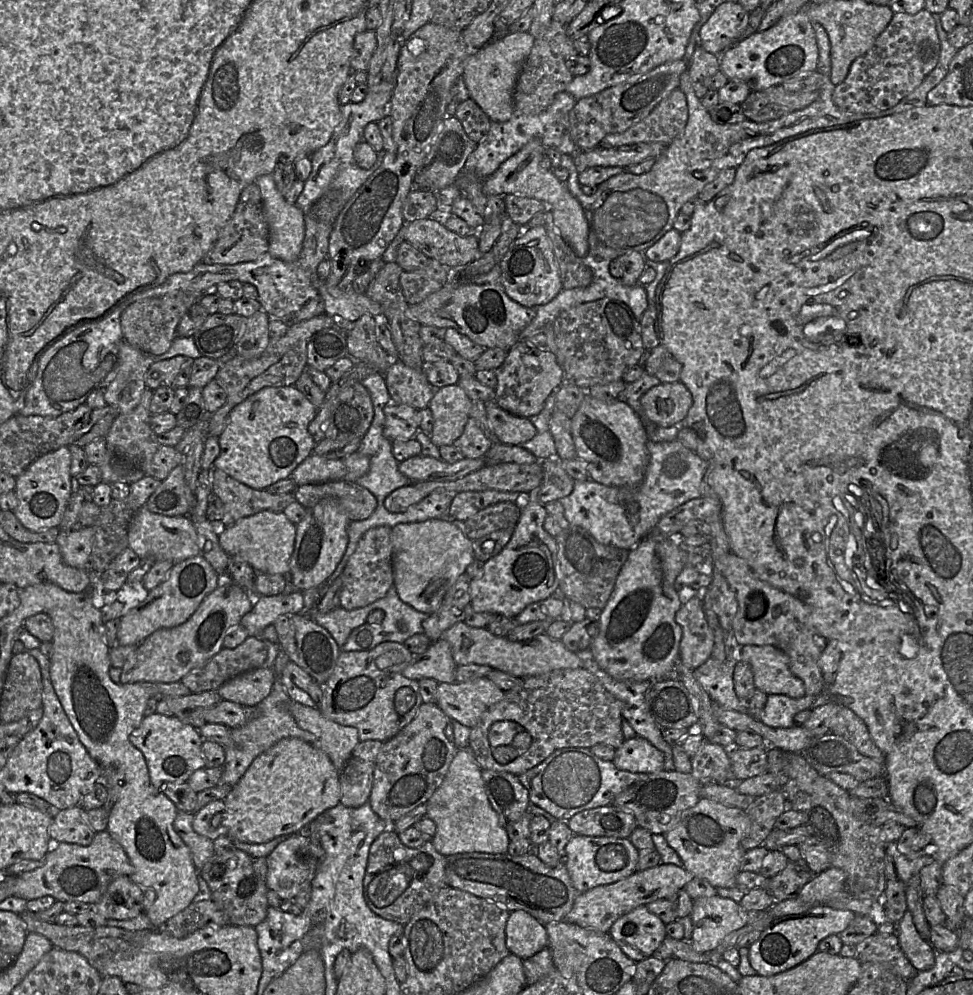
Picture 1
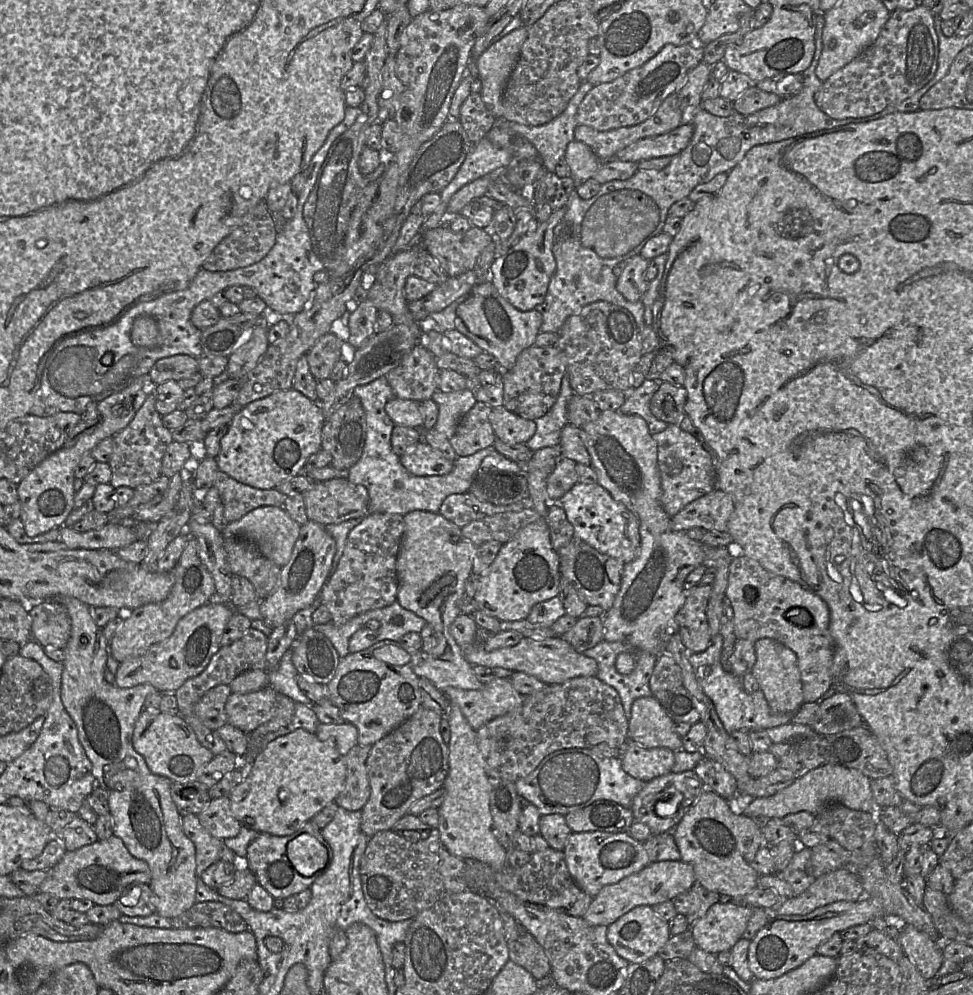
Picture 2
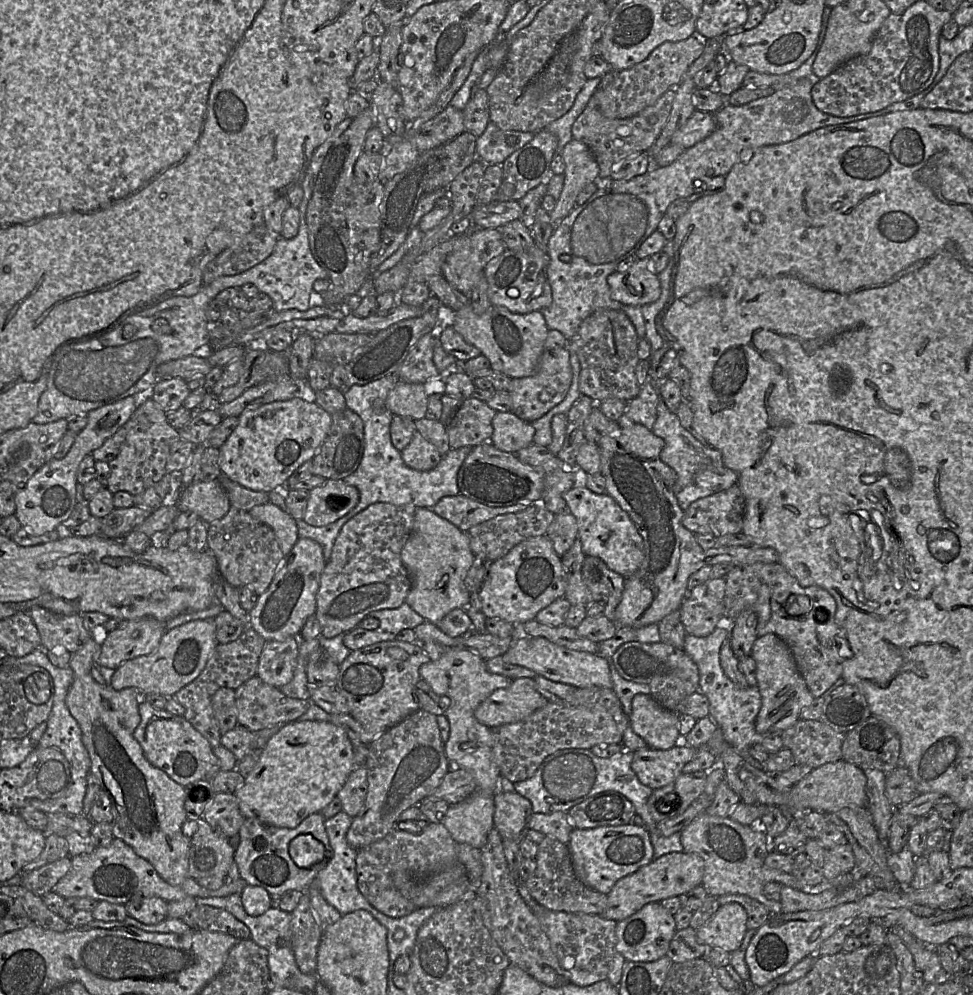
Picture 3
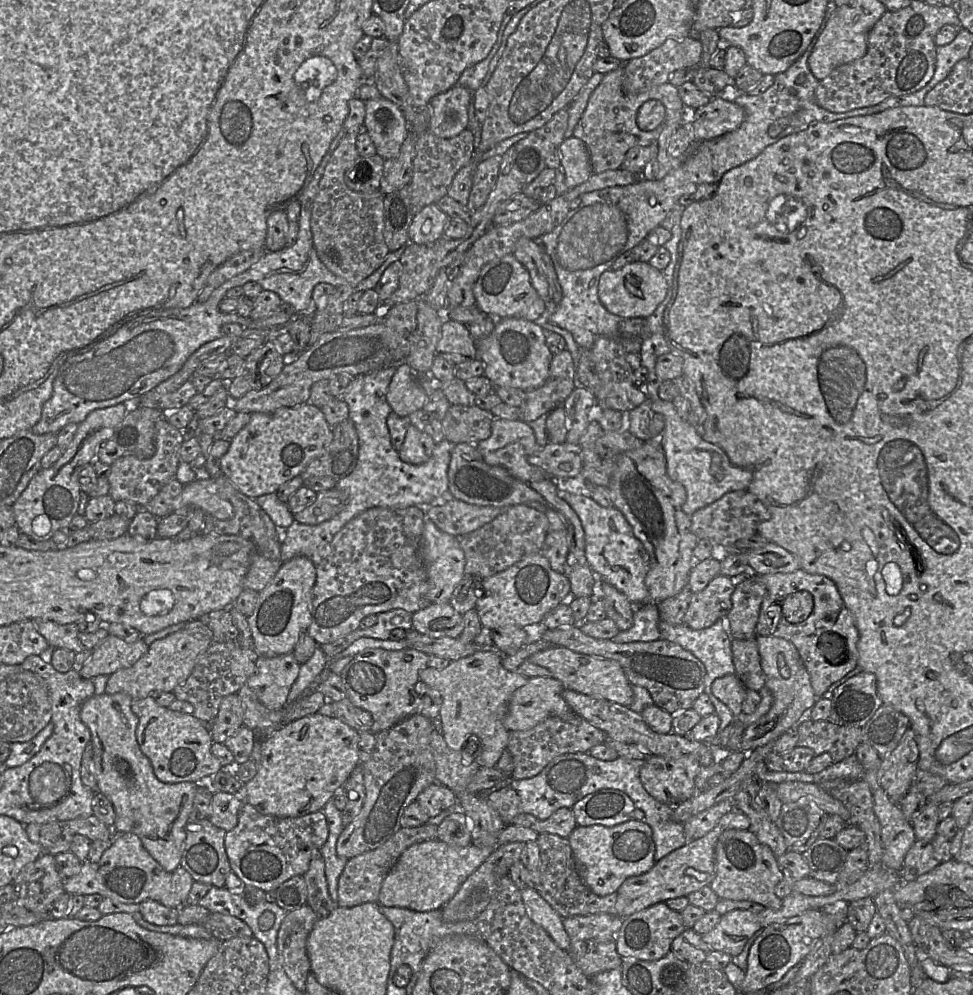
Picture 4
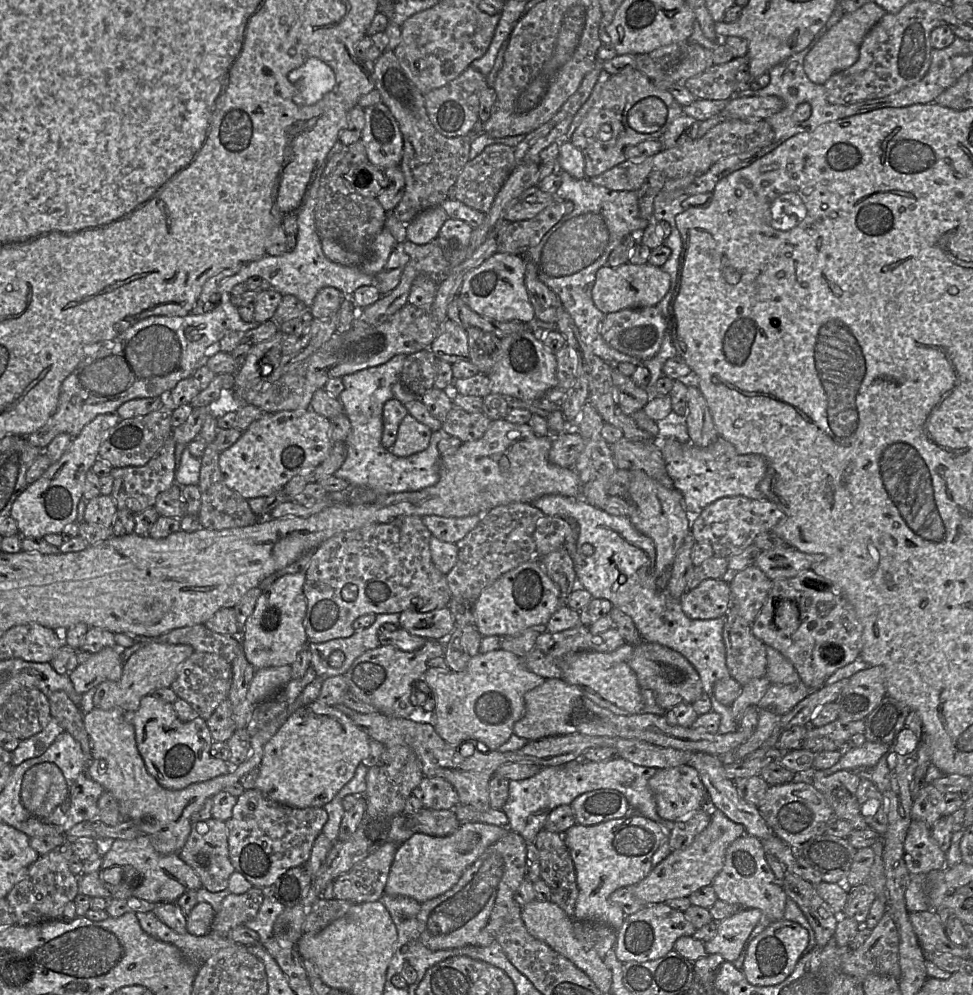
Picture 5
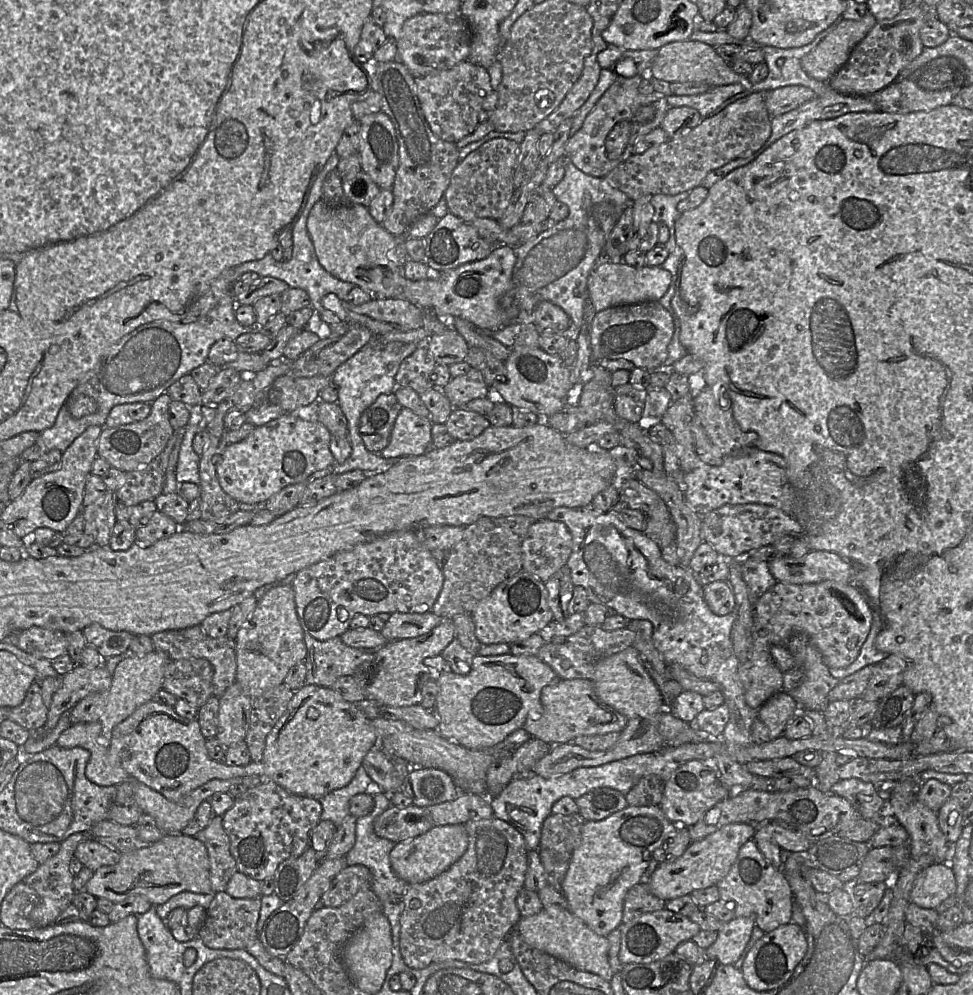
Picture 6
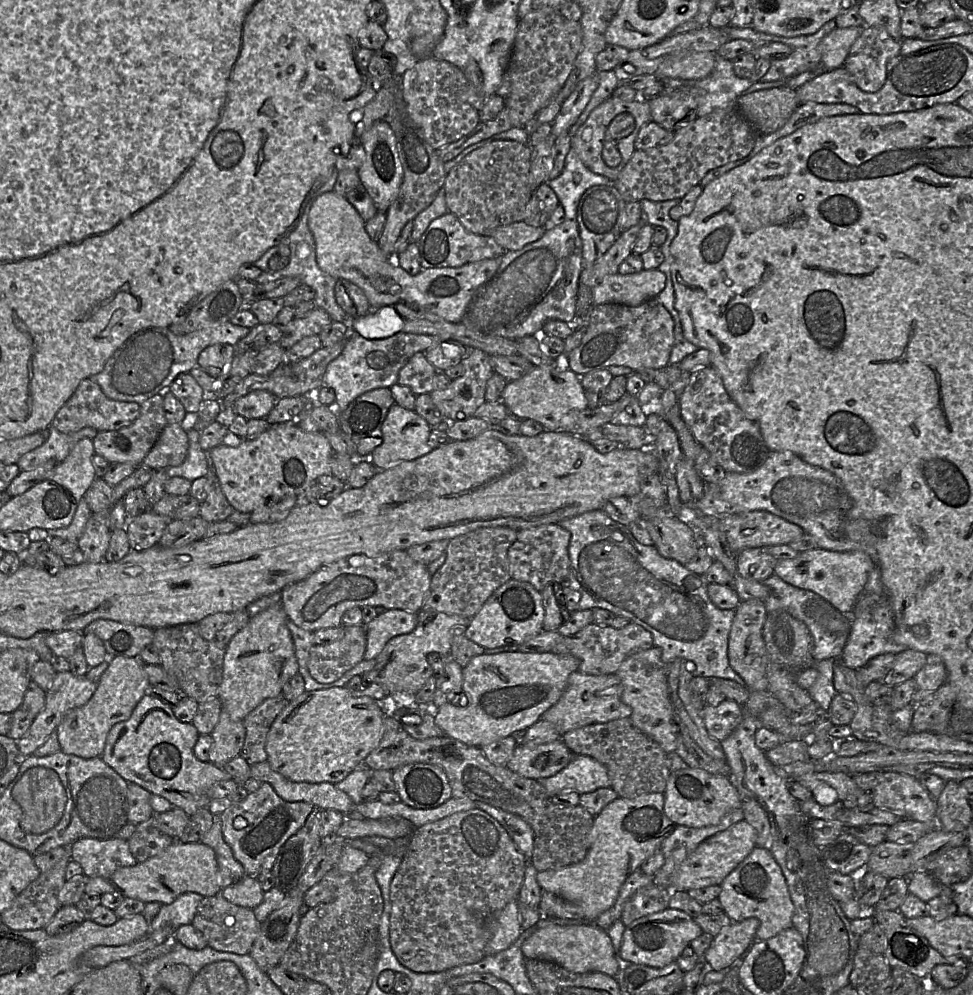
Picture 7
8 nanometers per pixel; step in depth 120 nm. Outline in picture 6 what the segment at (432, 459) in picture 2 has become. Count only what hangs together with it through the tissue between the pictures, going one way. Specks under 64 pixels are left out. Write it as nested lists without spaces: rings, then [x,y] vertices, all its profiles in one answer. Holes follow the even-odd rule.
[[[402,407],[395,420],[389,443],[379,454],[385,459],[399,459],[426,453],[431,448],[431,426],[430,418],[419,416]]]

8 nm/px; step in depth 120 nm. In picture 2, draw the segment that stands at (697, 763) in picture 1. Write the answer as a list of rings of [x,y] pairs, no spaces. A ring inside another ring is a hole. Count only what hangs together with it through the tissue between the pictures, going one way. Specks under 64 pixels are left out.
[[[705,756],[693,770],[703,782],[704,788],[712,790],[727,801],[737,795],[735,778],[709,757]]]

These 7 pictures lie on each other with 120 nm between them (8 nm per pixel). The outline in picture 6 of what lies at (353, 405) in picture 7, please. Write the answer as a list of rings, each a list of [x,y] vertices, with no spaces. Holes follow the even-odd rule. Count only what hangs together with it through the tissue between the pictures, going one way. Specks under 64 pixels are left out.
[[[391,393],[381,394],[359,419],[359,433],[366,449],[380,453],[389,443],[395,420],[402,406]]]

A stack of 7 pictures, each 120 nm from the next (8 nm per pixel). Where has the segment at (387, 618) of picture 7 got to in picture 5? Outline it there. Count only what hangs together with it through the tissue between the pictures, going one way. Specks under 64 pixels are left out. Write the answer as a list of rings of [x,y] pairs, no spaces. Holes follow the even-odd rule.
[[[448,606],[430,612],[407,609],[399,614],[398,627],[425,639],[445,641],[456,627]]]

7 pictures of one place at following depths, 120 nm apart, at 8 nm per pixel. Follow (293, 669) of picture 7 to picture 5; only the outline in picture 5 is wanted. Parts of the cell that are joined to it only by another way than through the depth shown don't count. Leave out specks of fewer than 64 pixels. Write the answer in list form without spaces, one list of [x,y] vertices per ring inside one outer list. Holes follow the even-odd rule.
[[[305,572],[285,575],[276,580],[264,591],[261,591],[252,614],[248,617],[241,633],[241,646],[247,661],[255,668],[270,668],[291,665],[298,653],[307,646],[307,635],[304,627],[306,599],[303,594]]]

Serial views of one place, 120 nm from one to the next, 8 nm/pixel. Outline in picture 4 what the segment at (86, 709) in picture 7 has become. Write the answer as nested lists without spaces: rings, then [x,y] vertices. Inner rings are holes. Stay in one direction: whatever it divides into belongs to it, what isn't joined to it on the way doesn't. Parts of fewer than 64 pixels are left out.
[[[180,630],[149,645],[146,654],[140,657],[131,667],[121,669],[109,675],[105,693],[124,692],[132,700],[140,700],[153,692],[173,692],[174,688],[184,682],[191,674],[198,658],[213,643],[201,635],[191,635]]]

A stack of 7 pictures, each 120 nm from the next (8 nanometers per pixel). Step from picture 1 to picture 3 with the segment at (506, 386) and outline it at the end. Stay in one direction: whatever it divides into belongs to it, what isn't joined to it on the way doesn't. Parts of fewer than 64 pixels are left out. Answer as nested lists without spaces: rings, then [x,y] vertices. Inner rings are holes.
[[[568,348],[545,349],[534,375],[511,378],[508,394],[512,401],[512,413],[528,422],[540,419],[565,399],[571,383],[572,368]]]

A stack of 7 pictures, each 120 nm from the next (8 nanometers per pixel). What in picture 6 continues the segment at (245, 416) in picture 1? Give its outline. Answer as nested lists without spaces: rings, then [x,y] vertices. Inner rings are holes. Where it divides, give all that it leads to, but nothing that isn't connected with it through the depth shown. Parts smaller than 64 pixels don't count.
[[[284,413],[253,431],[241,442],[229,444],[216,456],[216,473],[223,491],[239,503],[263,504],[284,487],[304,482],[317,471],[330,470],[335,464],[330,451],[329,430],[318,421],[300,419],[294,413]]]

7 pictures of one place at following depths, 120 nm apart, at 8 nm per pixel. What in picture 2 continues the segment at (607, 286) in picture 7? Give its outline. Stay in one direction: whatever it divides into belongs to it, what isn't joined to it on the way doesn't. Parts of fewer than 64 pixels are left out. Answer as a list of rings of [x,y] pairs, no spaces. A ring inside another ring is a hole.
[[[641,255],[624,261],[626,266],[621,276],[617,278],[616,289],[630,302],[642,300],[649,287],[649,282],[645,279],[649,261]]]

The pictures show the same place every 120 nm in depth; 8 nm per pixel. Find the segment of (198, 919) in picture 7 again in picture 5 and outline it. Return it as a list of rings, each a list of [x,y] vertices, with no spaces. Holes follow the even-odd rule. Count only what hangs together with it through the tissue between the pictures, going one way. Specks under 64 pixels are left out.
[[[254,886],[244,894],[228,894],[214,915],[209,934],[228,937],[234,928],[256,917],[263,900],[262,889]]]

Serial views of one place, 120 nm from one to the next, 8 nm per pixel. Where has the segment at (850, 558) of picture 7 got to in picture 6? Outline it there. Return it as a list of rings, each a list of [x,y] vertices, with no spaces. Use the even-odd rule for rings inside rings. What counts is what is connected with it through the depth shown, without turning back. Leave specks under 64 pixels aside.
[[[810,550],[802,557],[784,556],[768,562],[777,582],[816,584],[830,580],[851,584],[852,566],[839,555],[829,551]]]

